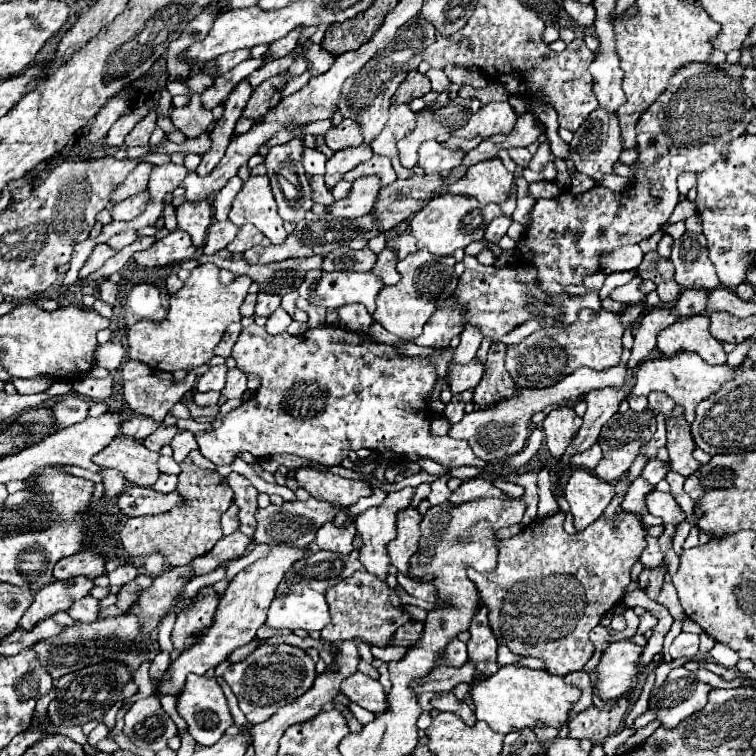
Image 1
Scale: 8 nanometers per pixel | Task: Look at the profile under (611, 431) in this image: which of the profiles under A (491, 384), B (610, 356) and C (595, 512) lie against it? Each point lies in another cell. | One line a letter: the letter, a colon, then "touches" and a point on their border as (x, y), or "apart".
A: apart
B: apart
C: touches (601, 478)

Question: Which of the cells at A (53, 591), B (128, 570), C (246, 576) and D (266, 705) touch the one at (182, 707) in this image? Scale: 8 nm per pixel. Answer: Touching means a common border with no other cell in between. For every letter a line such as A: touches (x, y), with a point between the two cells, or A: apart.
A: apart
B: apart
C: touches (186, 679)
D: touches (225, 670)

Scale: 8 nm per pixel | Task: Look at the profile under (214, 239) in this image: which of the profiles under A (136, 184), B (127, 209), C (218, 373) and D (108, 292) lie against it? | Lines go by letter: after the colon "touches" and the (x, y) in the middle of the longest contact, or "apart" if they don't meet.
A: apart
B: apart
C: apart
D: apart

